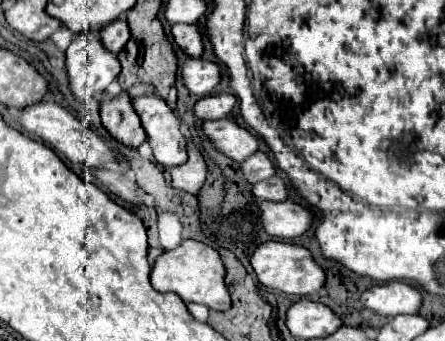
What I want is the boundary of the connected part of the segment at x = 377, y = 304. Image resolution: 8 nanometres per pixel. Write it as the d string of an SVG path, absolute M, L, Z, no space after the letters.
M393 280L393 282L375 284L369 290L365 290L361 294L361 302L365 308L373 312L385 318L393 318L399 314L417 314L423 296L411 284Z

